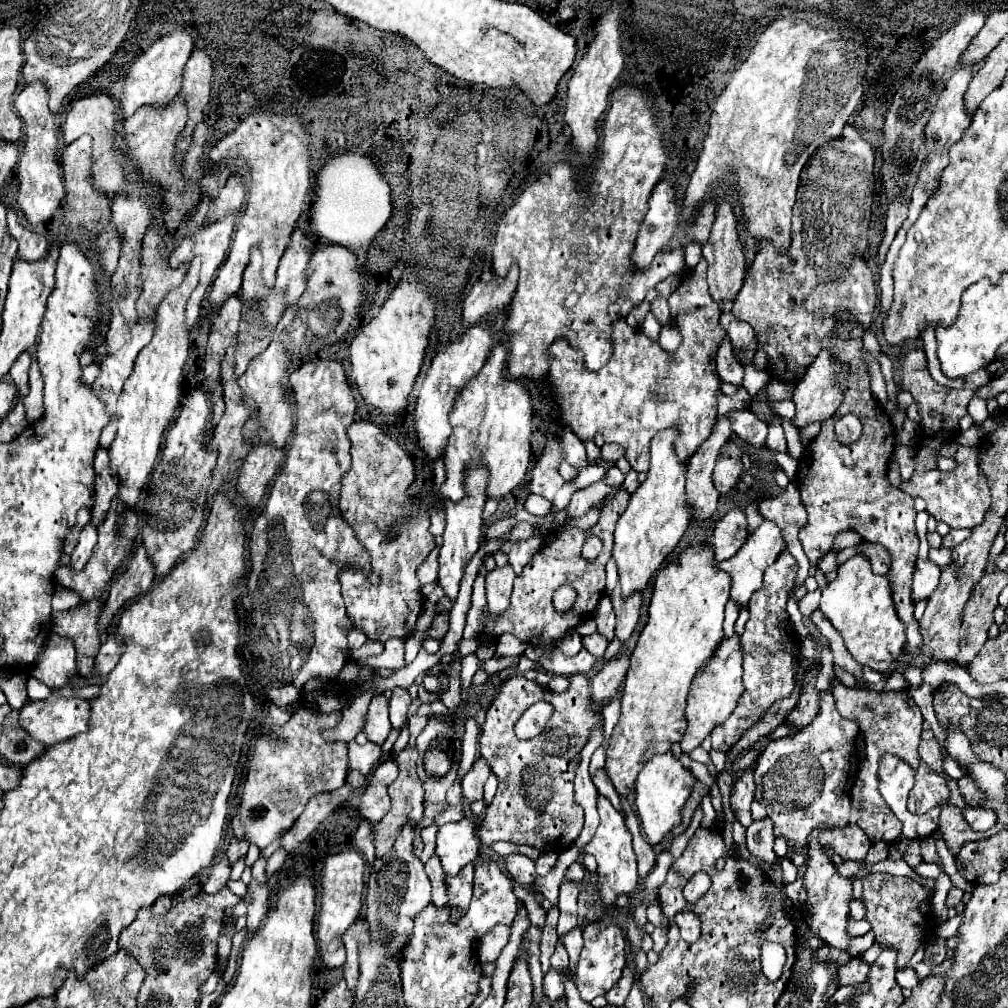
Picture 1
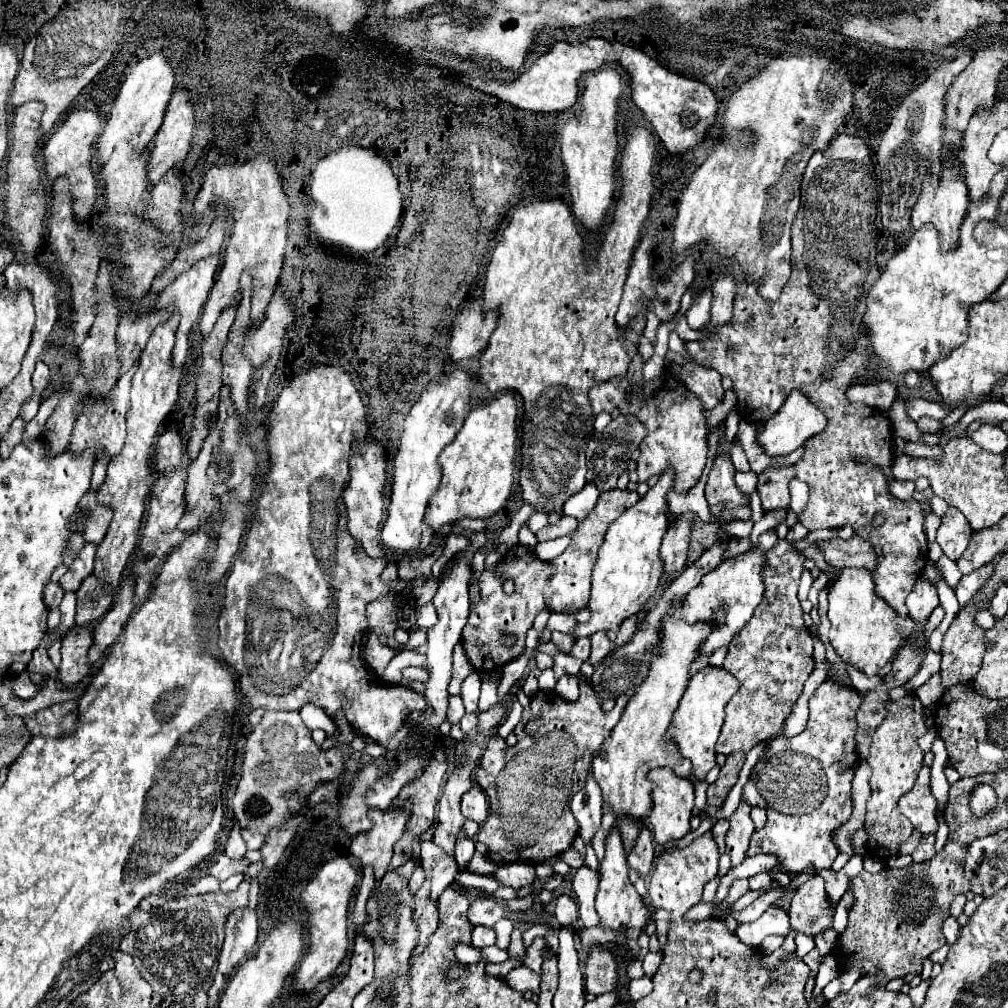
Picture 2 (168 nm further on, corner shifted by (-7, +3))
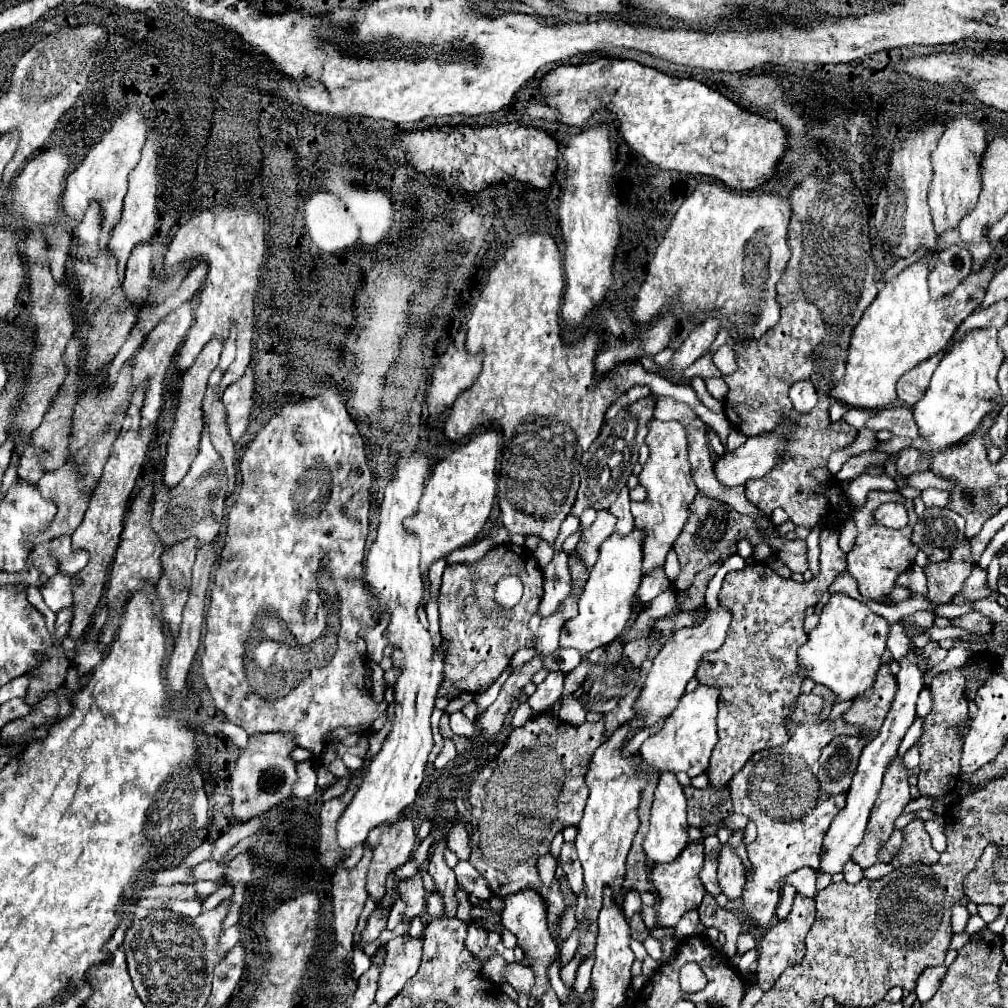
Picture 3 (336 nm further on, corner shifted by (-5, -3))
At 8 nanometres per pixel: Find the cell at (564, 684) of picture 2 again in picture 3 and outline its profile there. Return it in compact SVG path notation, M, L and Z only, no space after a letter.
M567 696L563 700L561 710L559 710L559 718L563 722L569 722L569 724L577 726L577 724L583 724L585 722L585 710L583 710L581 702L575 696Z

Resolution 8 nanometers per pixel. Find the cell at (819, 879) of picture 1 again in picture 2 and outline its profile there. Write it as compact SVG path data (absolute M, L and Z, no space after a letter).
M813 876L807 880L791 900L791 926L799 932L817 936L833 924L833 904L825 890L825 880Z

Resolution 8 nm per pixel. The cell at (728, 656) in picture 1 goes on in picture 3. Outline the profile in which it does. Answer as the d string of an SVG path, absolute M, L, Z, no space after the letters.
M697 686L695 692L685 694L677 706L677 710L665 720L663 728L649 736L641 748L641 758L655 766L661 772L687 772L691 778L699 776L707 770L711 750L717 744L717 702L719 702L719 690L709 686Z

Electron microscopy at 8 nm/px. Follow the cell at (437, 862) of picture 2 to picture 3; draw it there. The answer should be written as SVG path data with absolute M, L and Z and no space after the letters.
M415 874L413 878L399 884L399 896L407 904L407 908L403 912L403 918L401 918L401 922L405 926L403 938L409 936L407 928L409 928L409 922L413 920L413 916L419 916L425 910L425 894L427 894L427 890L423 888L423 882L421 882L419 874Z

